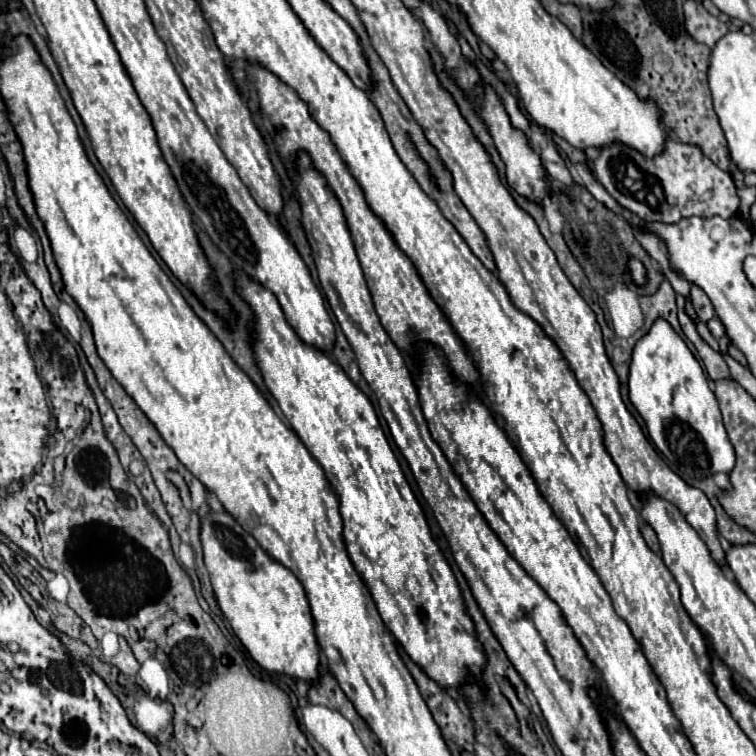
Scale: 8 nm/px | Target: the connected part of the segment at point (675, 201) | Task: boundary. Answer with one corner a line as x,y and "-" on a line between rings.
675,139
665,143
661,155
647,159
635,149
621,143
605,147
591,165
595,179
607,189
607,193
625,209
641,217
643,221
663,221
669,223
671,215
679,217
735,217
739,209
739,197
735,193
735,183
727,171
721,171
707,159
699,147
687,147

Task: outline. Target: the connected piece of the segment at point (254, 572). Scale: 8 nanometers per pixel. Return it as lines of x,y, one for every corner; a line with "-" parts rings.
209,509
203,517
199,515
199,521
201,521
201,547
203,547
203,561
205,561
205,567
209,571
209,579
211,579
211,587
215,591
215,597
217,597
217,603
223,611
223,615
227,617
227,621
231,623
235,635
241,639
241,643
245,645
245,649
249,651
249,655
267,671
273,671
273,673
285,673
289,677
299,677
299,679
315,679
315,667
319,667
319,649
317,649
317,639
315,639
315,631
313,631
313,617
311,617
311,609
309,609
309,603
307,603
307,597
305,597
305,591
303,591
303,585
299,583
299,579
285,567
281,565
279,561
275,561
257,541
253,535
249,535
227,511
213,511

